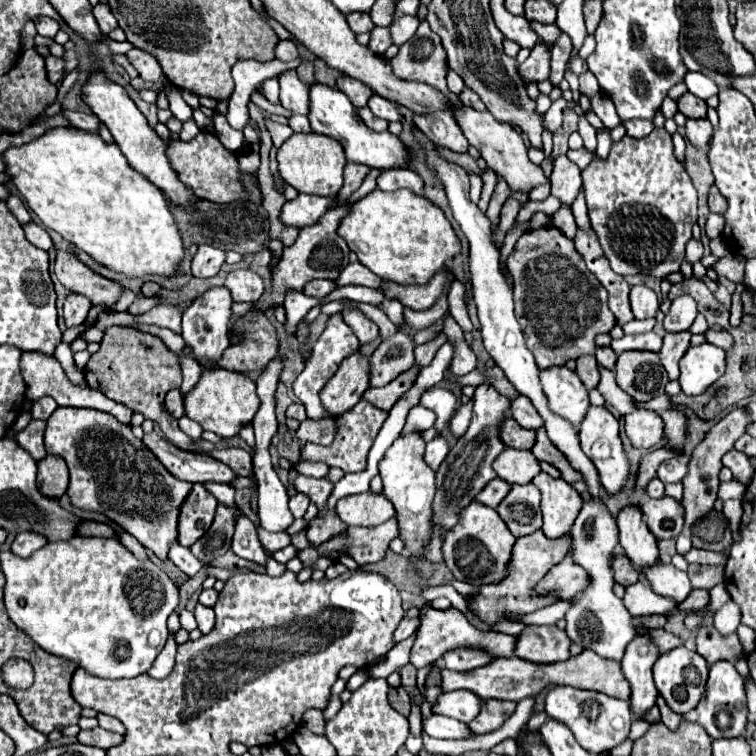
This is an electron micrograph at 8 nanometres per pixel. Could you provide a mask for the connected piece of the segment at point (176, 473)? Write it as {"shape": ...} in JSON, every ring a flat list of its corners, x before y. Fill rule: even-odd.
{"shape":[[156,432,144,434,142,442,162,462,162,466,178,480,200,482,200,484,206,482,230,484,232,480,238,478,226,464,220,464,220,460,214,460,208,454,182,450,170,444,166,438,158,436]]}

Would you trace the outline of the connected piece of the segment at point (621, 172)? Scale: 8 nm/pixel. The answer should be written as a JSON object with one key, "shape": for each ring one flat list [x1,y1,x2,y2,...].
{"shape":[[654,128,642,140,624,136,622,140,614,142,608,158,594,156,590,166,582,170,582,180,592,228,614,272,620,276,650,274,656,278,680,272,686,242,692,238,692,226,698,222,698,204,692,180,686,174,682,162,678,162,674,156,672,136,664,128]]}

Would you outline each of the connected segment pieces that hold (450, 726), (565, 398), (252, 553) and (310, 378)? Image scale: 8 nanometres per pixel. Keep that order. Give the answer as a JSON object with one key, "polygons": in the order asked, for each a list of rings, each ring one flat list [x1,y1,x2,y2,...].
{"polygons":[[[432,714,430,718,422,720,422,728,428,736,432,738,452,738,452,740,464,740,464,738,472,738,474,732,468,728,468,724,458,722,454,718,446,718,446,716,438,716]],[[550,366,540,370,540,382,550,410,568,420,572,426,580,426,590,406,588,390,566,366]],[[246,516,236,518,236,532,234,532,234,538,232,538,232,550,240,558,252,560,256,564,266,564,264,548,262,548,260,540,258,540,256,526]],[[338,312,338,314,332,314,332,316,328,318,328,322,326,322,326,328,324,328,322,336,318,338,318,342,316,342,314,348,312,348,312,356,310,356,310,360,306,362,304,372,302,372,302,374,296,378,296,382,294,382,294,394,296,394,296,396,302,400,302,404,306,406,308,418,324,418,324,416,326,416,326,410,324,410,322,404,320,404,318,392,320,392,320,390,324,388,324,384,334,376,334,372,338,370,338,366,342,364,342,360,348,358,348,356,352,356,352,354,359,349,359,346,359,340,354,336,352,328,344,322,342,314,340,314,340,312]]]}

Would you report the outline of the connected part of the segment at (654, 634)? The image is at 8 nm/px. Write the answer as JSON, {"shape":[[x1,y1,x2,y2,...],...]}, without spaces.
{"shape":[[650,630,648,634,650,634,650,640,658,646,660,652,672,650,674,646,680,646,682,644,682,640,678,636,674,636,674,634,666,632,666,630]]}

